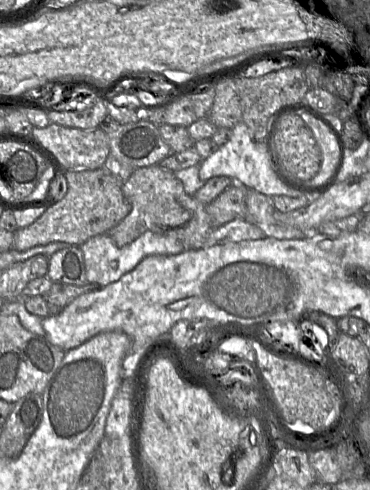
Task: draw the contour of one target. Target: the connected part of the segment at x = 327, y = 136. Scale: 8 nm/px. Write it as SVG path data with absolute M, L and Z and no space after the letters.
M303 115L302 121L312 134L321 153L320 169L309 181L311 184L306 186L309 190L318 190L330 182L337 169L339 144L332 132L322 122L309 115Z

